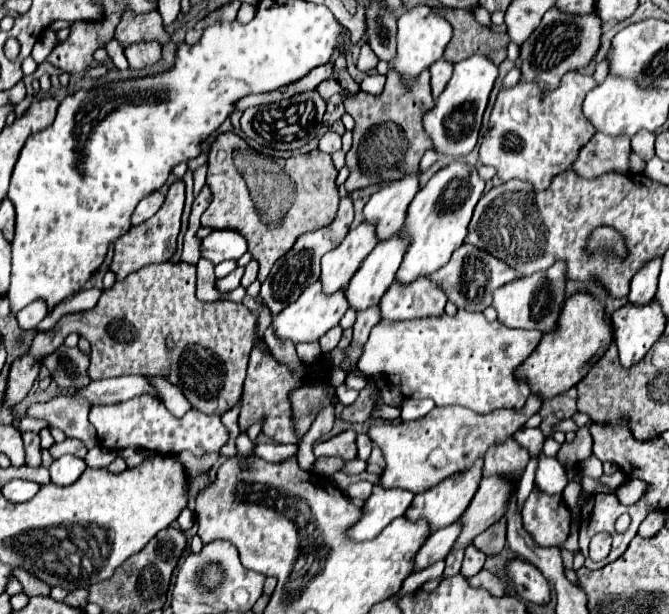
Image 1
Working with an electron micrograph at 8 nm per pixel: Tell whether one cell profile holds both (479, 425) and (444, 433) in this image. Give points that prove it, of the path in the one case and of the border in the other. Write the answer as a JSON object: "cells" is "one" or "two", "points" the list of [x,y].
{"cells":"one","points":[[461,417]]}

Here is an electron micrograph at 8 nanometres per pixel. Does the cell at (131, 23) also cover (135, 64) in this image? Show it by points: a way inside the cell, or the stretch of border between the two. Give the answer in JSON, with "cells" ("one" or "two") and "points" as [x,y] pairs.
{"cells":"two","points":[[125,49],[128,46],[131,46],[132,44],[149,41],[159,42],[162,46]]}

